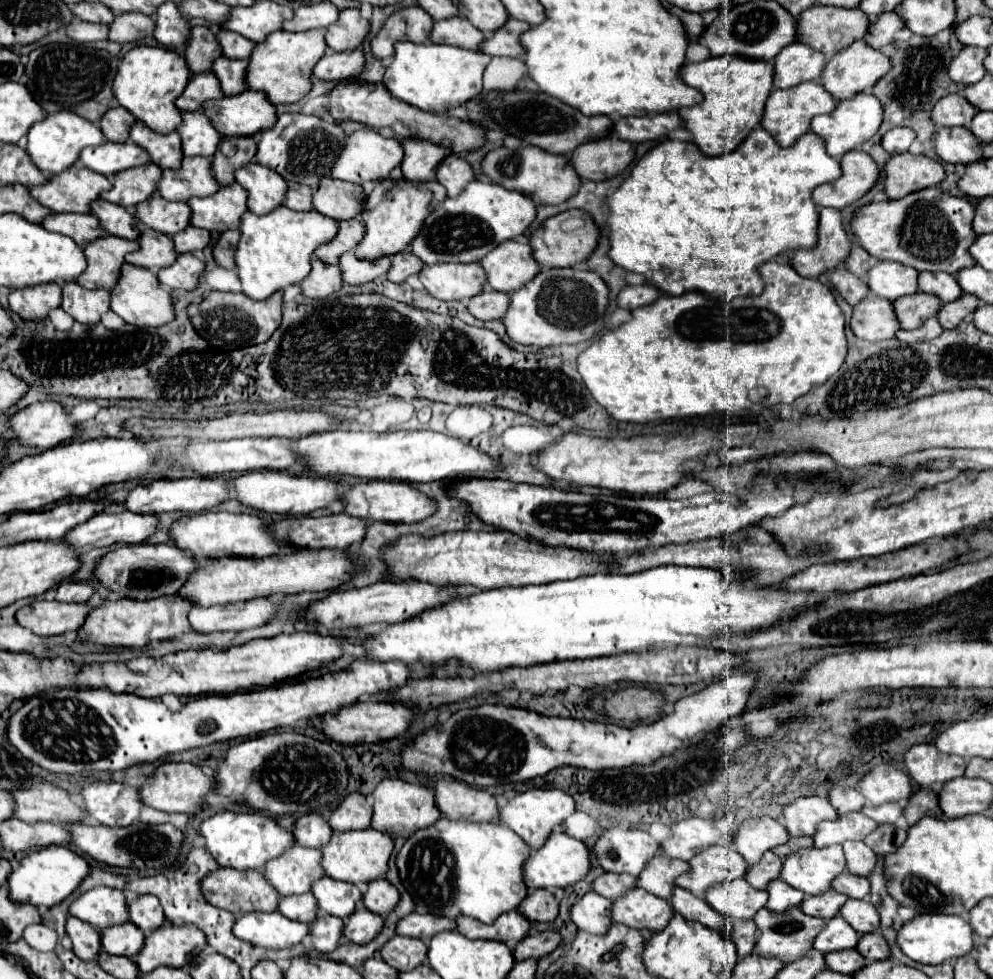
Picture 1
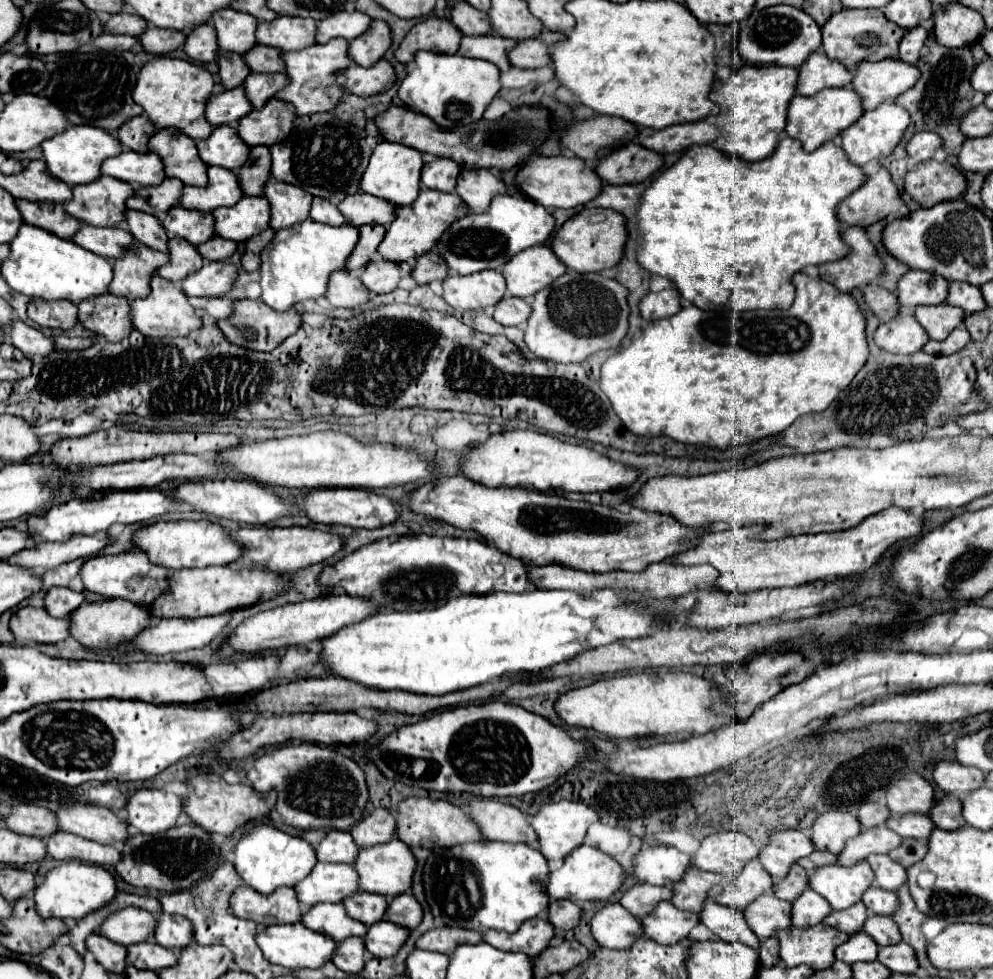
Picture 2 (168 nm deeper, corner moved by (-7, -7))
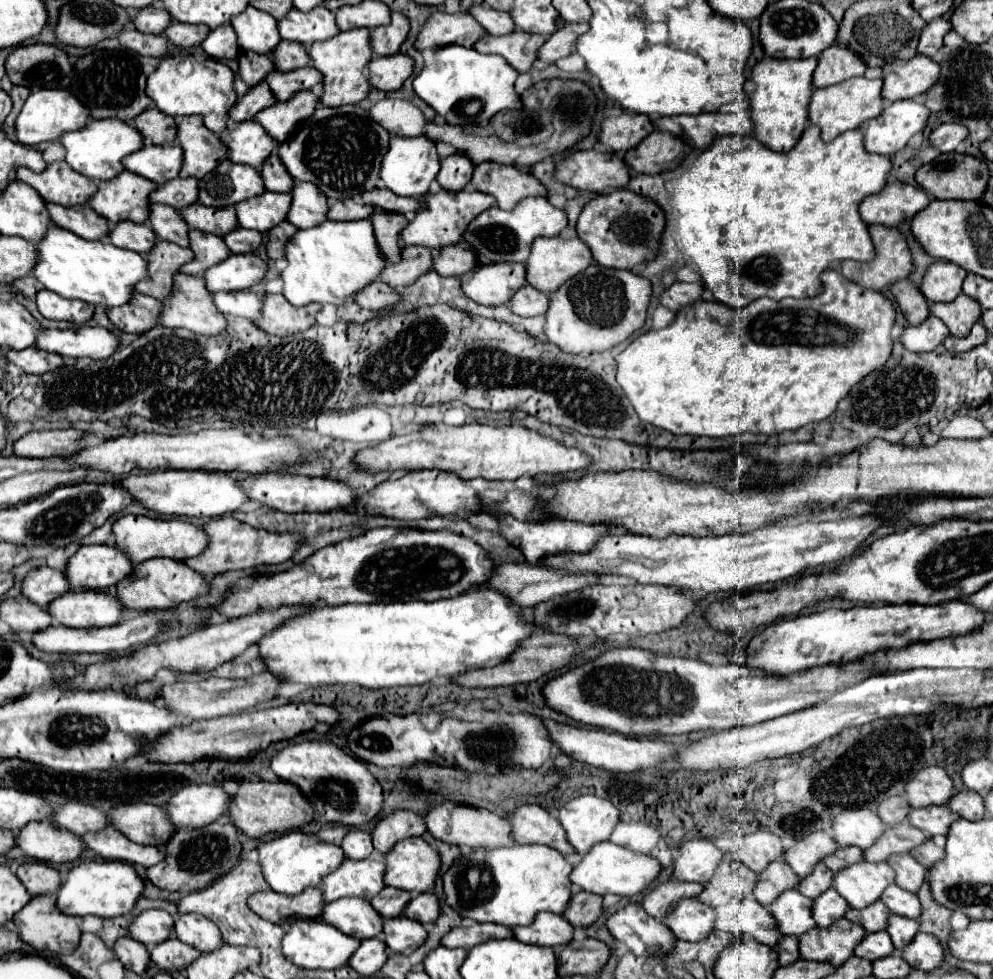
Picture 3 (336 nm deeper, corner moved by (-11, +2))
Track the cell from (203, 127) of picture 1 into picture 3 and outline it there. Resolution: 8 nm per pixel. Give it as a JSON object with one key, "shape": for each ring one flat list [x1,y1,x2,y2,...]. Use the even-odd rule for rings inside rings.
{"shape":[[254,120,240,122,234,128,228,128,220,134,220,138,230,148,230,160,238,164,248,164,254,168,260,168,268,154,272,154,278,148,278,142,272,140,260,124]]}

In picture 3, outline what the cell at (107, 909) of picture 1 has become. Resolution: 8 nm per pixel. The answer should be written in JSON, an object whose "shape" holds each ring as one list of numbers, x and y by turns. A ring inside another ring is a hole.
{"shape":[[148,910,134,918,130,936,146,946,156,946,168,940,174,932,174,918,164,910]]}

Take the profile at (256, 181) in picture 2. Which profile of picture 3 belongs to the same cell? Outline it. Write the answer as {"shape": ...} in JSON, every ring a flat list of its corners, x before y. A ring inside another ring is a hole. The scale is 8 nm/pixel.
{"shape":[[276,152,272,156,268,156,268,160,264,162,260,174,262,174,266,190,270,190,270,192,288,192,288,188,292,188,292,184,294,184,292,176,284,168,284,164,276,156]]}

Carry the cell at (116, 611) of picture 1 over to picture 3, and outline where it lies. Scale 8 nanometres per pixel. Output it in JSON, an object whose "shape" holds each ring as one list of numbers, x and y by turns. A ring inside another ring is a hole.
{"shape":[[94,590,70,592,68,596,60,596,60,600,48,604,48,614,62,626,70,628,112,626,118,622,120,612,122,606,116,596]]}

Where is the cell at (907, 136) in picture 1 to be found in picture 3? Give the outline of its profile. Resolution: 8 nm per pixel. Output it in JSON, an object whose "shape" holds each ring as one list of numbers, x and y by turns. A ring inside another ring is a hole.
{"shape":[[940,124,936,130,932,130,930,134,930,144,942,152,954,152,956,146,966,140,968,136,968,128,964,128,962,124]]}

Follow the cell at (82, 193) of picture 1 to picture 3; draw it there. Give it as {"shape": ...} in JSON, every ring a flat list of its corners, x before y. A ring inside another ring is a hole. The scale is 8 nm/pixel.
{"shape":[[124,170,108,182,98,182,98,192,92,196,90,206,112,224,122,220,146,224,150,214,148,196,154,190,154,182]]}

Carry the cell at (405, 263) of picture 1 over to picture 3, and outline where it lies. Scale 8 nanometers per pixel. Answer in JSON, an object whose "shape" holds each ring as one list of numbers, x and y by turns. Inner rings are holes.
{"shape":[[464,242,442,248,442,256,434,260,434,270,440,276,458,276,460,278,466,272,470,272,470,268,474,266,478,266,476,252,472,252,468,244]]}

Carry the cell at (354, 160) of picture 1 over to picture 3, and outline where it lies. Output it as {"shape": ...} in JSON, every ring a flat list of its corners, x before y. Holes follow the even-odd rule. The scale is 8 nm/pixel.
{"shape":[[416,136,416,138,392,138,388,154,382,160,382,170,380,178,386,184,388,190,392,190,398,196,424,196,428,192,430,182,436,178,440,170,440,158,436,154,436,144,426,138,426,136]]}

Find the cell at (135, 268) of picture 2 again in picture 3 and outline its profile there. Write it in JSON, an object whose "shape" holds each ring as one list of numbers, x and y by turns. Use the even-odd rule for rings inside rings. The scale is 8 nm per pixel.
{"shape":[[158,242,148,254,148,270,150,280,142,280,136,284,136,290,140,294,164,300,172,294,172,276,180,270,182,264,188,260,194,260,194,254,190,248,180,248,172,242]]}

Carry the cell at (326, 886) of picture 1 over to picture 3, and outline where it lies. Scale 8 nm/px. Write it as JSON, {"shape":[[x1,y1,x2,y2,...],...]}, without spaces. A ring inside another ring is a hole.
{"shape":[[388,886,378,896,374,896,370,902,384,918,396,918,396,916,402,916,404,908,408,906,408,900,412,900,410,892]]}

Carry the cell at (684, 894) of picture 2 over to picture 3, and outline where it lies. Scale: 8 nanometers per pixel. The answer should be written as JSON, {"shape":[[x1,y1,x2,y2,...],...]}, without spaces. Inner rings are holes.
{"shape":[[726,860,714,874,712,880,704,884,700,900,710,906,722,906,728,900,744,900,752,894,758,874,740,864,738,860]]}

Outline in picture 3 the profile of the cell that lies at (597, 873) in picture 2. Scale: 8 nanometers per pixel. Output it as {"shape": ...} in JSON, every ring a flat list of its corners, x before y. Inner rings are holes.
{"shape":[[600,842,596,844,578,866,574,866,570,880,578,884,586,892,594,894,618,894,618,896,634,896,642,890,646,890,662,872,662,866,656,858,648,854,640,854,634,850,628,850,624,846,618,846,614,842]]}

